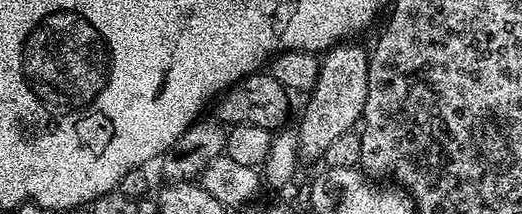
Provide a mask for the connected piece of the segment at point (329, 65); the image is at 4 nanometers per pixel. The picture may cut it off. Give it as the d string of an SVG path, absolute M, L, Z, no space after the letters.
M345 41L330 50L324 52L320 60L318 80L314 89L308 92L307 105L303 117L297 126L297 137L299 141L299 155L302 162L318 162L322 160L325 150L334 142L335 138L341 137L342 134L354 130L362 120L365 107L365 98L368 97L368 61L370 54L368 50L354 43Z

